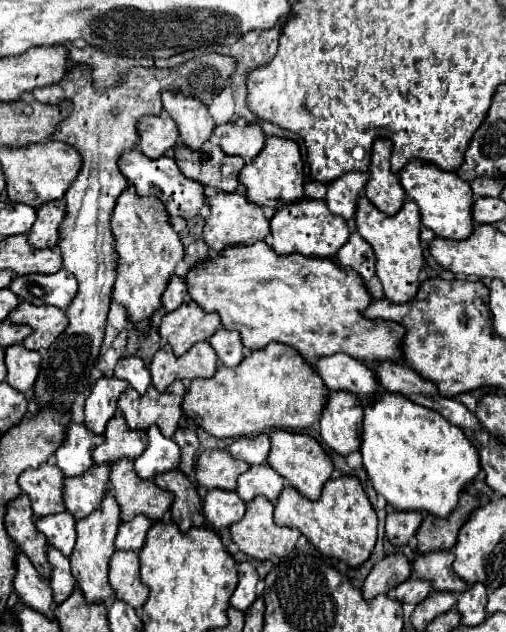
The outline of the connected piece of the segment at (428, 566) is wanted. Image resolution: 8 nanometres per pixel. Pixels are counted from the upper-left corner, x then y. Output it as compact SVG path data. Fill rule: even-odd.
M451 550L417 554L413 560L413 570L417 572L419 578L433 582L435 590L459 594L467 590L467 584L453 572L451 568L453 560L455 560L455 554Z

